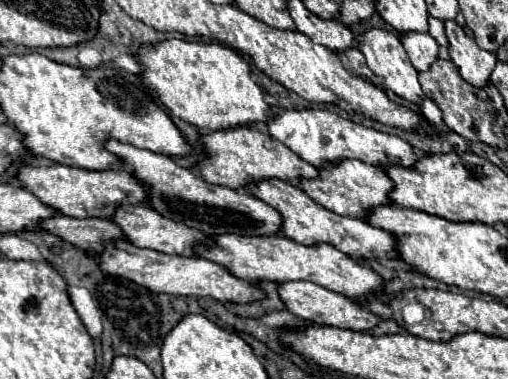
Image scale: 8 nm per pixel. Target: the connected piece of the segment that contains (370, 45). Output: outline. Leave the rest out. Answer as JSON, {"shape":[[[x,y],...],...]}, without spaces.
{"shape":[[[369,28],[369,30],[361,32],[361,34],[357,34],[357,48],[367,58],[367,66],[373,70],[373,74],[383,80],[385,88],[393,90],[397,96],[401,96],[407,102],[421,104],[423,92],[421,92],[419,82],[417,82],[417,70],[413,68],[407,52],[405,52],[405,48],[401,46],[399,38],[393,32],[381,30],[381,28]]]}

